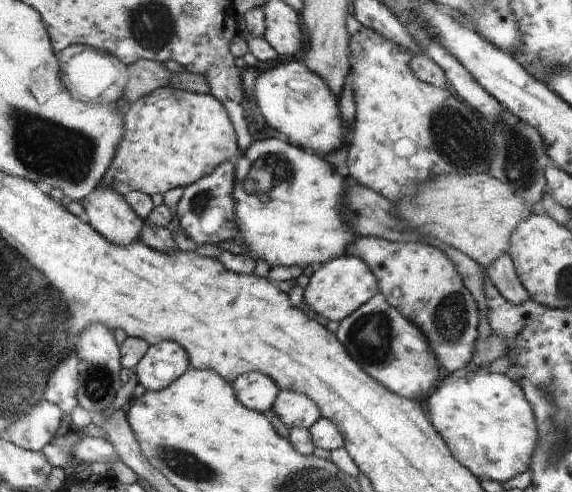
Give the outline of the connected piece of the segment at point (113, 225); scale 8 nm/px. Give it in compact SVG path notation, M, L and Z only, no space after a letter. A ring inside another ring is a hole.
M98 185L80 203L88 214L87 223L114 246L130 246L139 240L145 221L118 192Z

